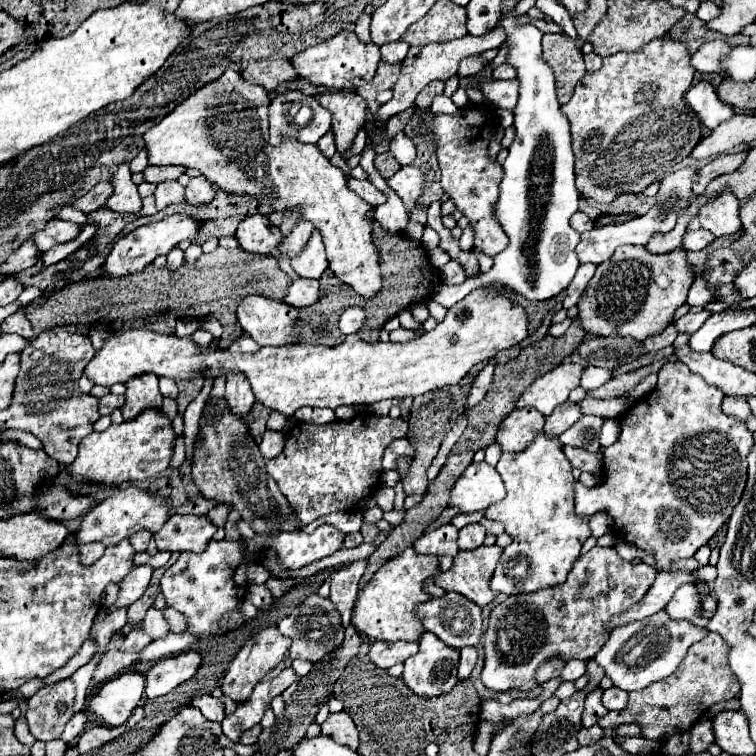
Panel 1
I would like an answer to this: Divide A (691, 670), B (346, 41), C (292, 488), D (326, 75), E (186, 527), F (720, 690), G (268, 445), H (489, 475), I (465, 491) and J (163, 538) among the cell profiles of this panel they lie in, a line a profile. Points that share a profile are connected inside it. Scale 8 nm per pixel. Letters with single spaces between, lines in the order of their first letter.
A F
B D
C
E J
G
H I

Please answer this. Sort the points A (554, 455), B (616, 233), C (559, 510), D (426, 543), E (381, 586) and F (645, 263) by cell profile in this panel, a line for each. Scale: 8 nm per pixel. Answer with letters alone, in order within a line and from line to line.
A C
B
D
E
F

